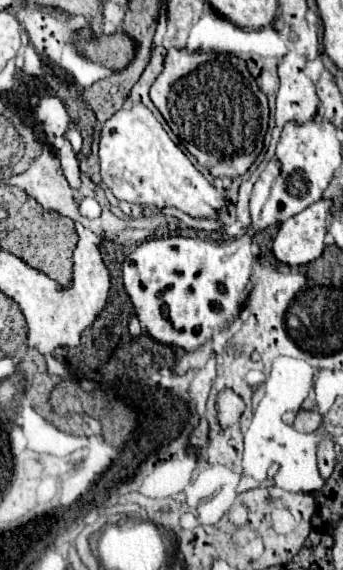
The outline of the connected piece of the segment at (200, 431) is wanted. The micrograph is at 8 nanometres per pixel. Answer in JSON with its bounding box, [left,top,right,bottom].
[190,418,208,446]

